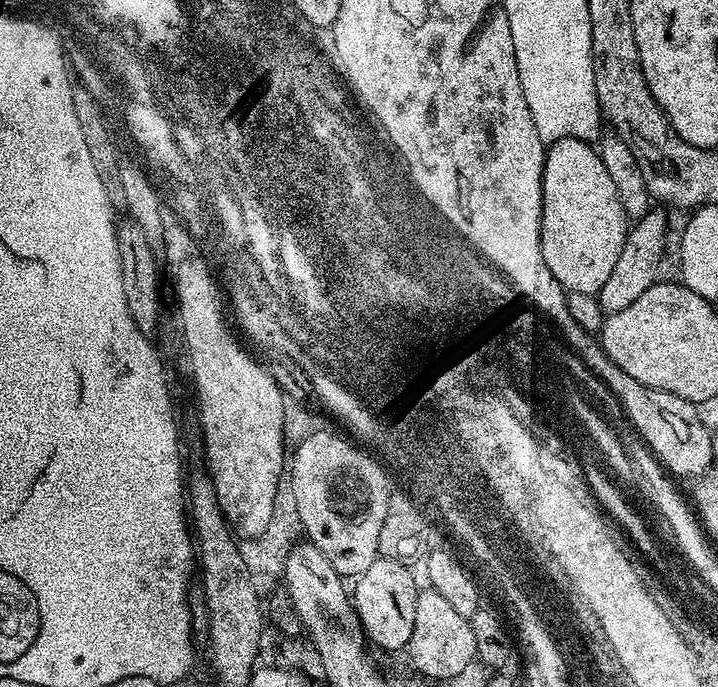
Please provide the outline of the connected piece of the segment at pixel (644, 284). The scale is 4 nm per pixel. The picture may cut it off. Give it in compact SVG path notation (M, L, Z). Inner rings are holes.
M660 206L649 207L645 216L639 217L629 227L626 242L622 246L622 254L618 254L618 262L614 262L614 270L610 270L610 278L606 278L606 286L598 293L600 309L606 314L626 310L630 302L635 302L650 286L657 283L656 271L660 268L660 259L664 256L664 235L668 232L668 216Z

